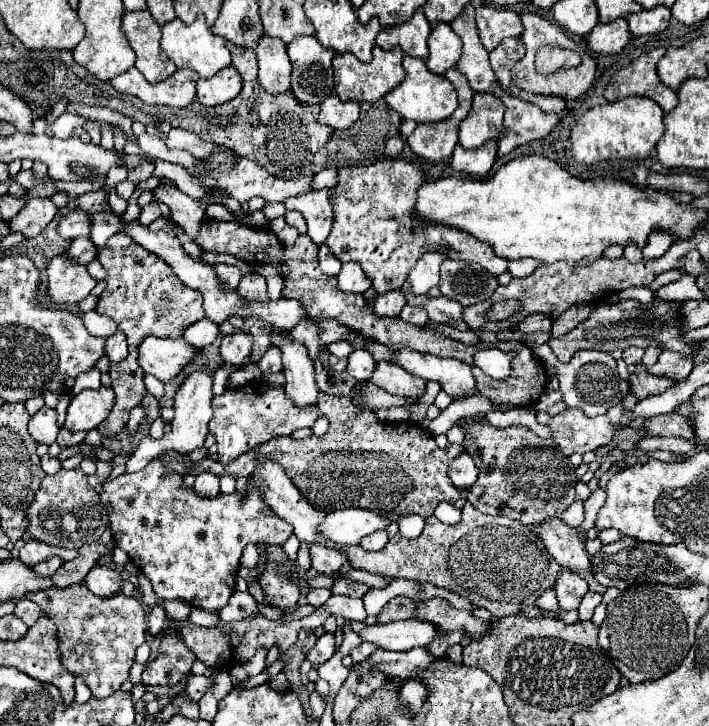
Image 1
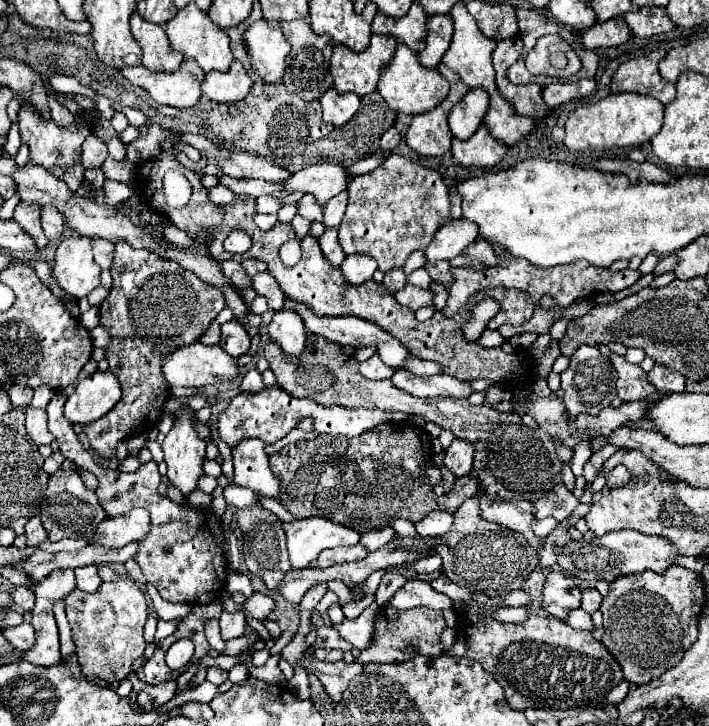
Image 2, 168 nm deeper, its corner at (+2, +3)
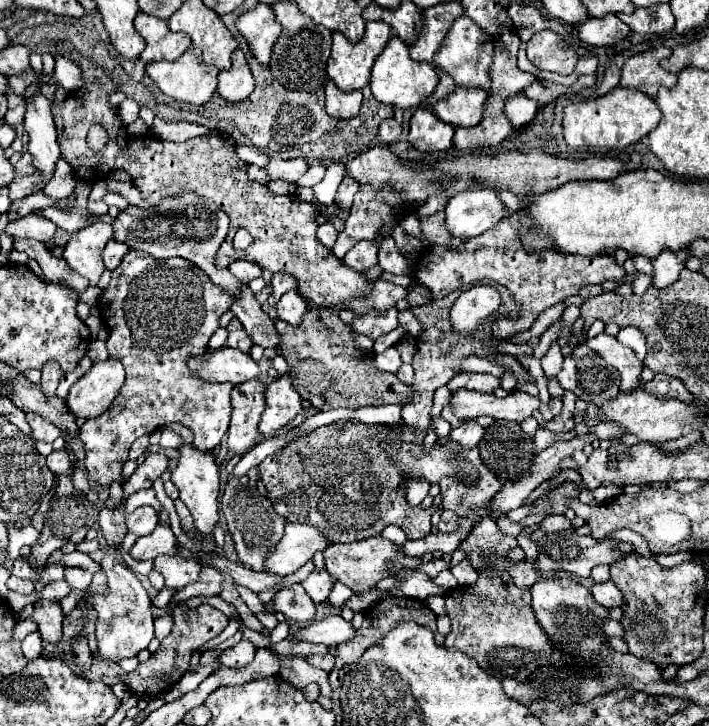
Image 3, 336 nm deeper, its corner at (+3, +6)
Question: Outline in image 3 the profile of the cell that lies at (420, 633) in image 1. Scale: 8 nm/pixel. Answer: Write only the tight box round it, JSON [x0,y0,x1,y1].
[292,615,356,647]

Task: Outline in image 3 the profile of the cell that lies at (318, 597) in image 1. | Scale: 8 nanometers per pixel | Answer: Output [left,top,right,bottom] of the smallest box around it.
[302,569,334,603]

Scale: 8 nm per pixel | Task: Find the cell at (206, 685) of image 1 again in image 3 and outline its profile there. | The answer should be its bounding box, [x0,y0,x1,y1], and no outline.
[220,639,256,667]

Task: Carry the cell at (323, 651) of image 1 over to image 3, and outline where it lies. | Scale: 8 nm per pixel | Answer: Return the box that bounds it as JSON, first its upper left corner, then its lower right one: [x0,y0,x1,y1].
[306,655,334,673]

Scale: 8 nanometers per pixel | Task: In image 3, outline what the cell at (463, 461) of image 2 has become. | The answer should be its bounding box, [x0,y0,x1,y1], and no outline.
[450,421,486,449]

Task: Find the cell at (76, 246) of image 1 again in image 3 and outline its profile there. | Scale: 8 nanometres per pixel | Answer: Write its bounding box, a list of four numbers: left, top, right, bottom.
[104,241,128,271]

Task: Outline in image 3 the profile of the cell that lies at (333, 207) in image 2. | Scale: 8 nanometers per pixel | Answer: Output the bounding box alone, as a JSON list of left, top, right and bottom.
[336,177,360,209]

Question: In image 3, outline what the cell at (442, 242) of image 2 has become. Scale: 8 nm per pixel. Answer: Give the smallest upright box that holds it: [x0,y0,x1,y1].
[446,191,508,237]

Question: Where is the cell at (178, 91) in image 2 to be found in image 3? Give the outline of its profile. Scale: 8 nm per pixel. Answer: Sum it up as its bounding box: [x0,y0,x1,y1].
[148,47,220,105]

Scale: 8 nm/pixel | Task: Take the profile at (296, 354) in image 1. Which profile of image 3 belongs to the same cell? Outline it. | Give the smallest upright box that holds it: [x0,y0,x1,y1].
[276,289,306,325]

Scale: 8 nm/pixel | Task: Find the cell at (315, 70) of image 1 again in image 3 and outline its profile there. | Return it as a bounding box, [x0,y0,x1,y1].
[270,3,332,91]

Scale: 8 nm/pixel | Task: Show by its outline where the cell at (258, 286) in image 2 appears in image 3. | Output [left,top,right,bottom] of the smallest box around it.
[272,273,296,301]

